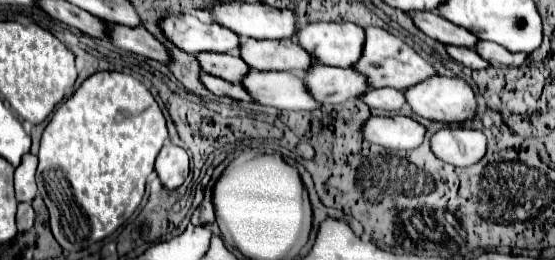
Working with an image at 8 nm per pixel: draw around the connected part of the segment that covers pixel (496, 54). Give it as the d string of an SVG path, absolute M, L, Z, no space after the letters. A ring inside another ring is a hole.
M481 41L475 51L483 53L493 67L519 67L527 59L527 53L511 53L493 41Z

